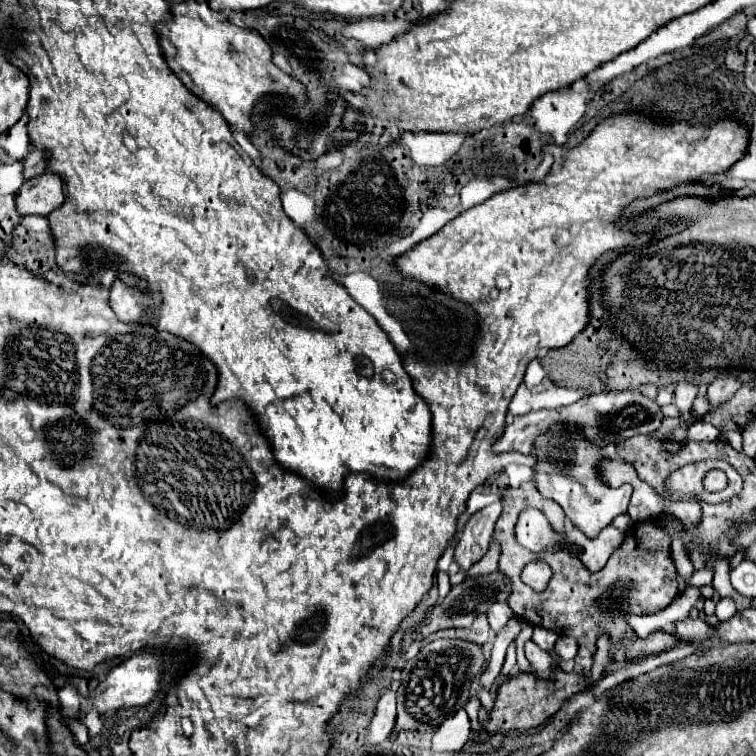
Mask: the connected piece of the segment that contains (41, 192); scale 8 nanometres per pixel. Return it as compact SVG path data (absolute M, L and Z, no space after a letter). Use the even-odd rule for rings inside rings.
M45 172L29 178L17 194L17 210L21 214L49 214L63 202L63 178L55 172Z

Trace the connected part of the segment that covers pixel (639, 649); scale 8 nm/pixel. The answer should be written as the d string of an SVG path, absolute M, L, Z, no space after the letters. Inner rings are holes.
M659 630L659 632L651 634L645 640L637 638L637 642L629 642L629 654L633 654L633 658L637 658L637 654L653 656L653 654L661 654L665 650L675 648L679 642L681 642L679 636L671 636L671 634L663 632L663 630Z

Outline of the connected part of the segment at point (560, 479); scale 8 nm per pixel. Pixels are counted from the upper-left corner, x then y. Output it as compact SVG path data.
M561 426L561 430L549 430L545 438L537 440L537 466L535 466L535 480L537 490L543 494L543 498L555 500L569 522L579 528L585 536L595 538L605 526L611 524L611 520L617 514L625 514L633 488L629 484L623 484L619 488L607 488L597 472L593 468L599 462L599 448L591 446L573 430L571 426Z

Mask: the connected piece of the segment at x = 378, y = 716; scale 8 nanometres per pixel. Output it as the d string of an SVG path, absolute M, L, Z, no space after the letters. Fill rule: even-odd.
M387 688L383 690L383 696L377 702L375 708L375 716L369 724L369 734L367 734L367 742L369 744L381 744L383 740L389 738L393 726L395 726L395 690Z

